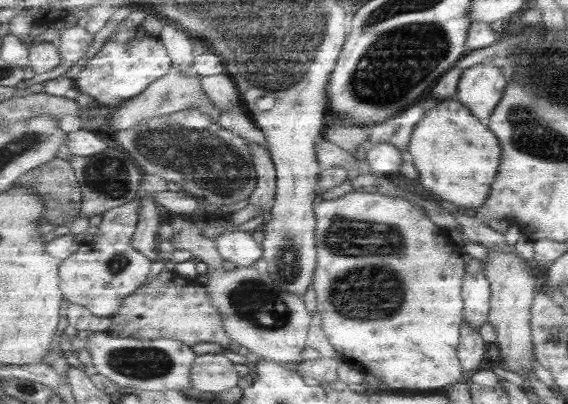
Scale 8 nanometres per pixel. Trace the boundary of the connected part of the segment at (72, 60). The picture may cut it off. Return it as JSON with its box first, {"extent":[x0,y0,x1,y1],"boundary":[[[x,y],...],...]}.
{"extent":[59,22,94,69],"boundary":[[[82,22],[65,29],[59,40],[63,64],[68,66],[68,69],[72,68],[78,60],[90,52],[92,42],[94,34],[90,33]]]}

